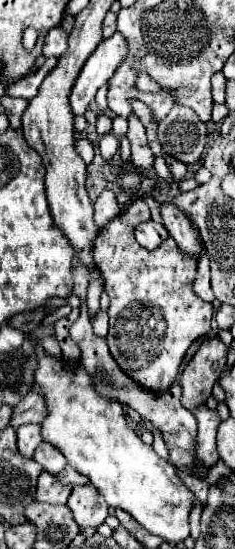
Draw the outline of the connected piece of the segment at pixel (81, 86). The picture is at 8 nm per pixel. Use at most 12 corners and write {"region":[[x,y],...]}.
{"region":[[119,32],[101,40],[71,88],[75,116],[113,76],[127,44]]}

